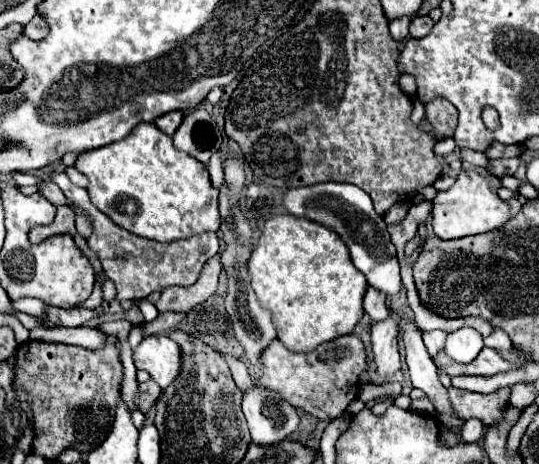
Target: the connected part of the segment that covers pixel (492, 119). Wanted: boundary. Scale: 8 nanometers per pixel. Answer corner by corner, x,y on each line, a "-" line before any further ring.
486,106
482,111
482,119
485,125
490,130
495,130
496,127
499,127
499,115
497,111
489,106

